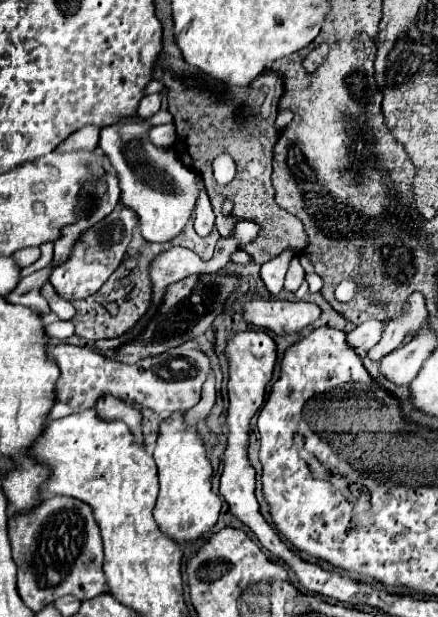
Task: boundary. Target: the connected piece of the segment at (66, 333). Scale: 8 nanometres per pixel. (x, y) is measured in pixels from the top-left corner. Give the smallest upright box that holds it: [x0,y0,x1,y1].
[45,321,75,339]

